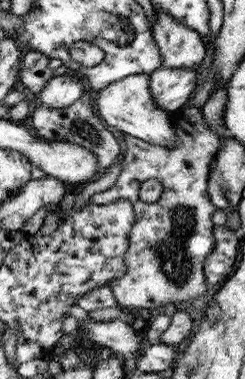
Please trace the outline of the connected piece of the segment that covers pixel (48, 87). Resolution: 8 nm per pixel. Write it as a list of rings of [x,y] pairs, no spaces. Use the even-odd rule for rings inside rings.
[[[78,75],[53,76],[35,94],[35,104],[43,104],[47,108],[65,108],[75,103],[86,89],[85,82]]]

